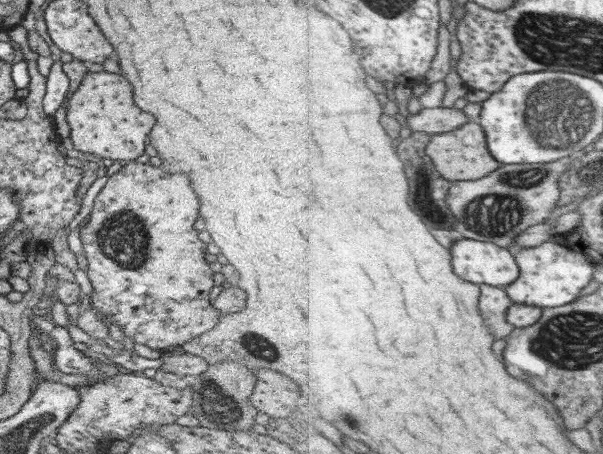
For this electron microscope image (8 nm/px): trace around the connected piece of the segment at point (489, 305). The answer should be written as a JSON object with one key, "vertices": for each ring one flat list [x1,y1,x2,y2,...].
{"vertices":[[482,285,481,288,481,309,486,322,491,331,498,338,508,338,516,326,507,322,508,310,515,303,507,294,506,288,496,288,496,286]]}

